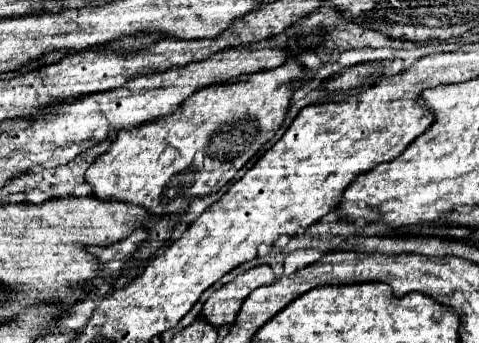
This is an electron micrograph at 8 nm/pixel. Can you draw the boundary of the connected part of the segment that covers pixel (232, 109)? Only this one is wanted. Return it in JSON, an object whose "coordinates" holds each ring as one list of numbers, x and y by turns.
{"coordinates":[[287,60,275,70,263,70,257,74,249,74,243,80,203,88,189,96,185,102,181,102,175,114,139,124,131,130,121,130,111,142,109,150,87,168,85,180,93,188,93,196,99,200,139,204,149,214,157,216,187,214,193,196,203,198,219,192,237,174,237,170,247,164,275,136,289,108,293,80,303,80,303,66,295,60]]}

